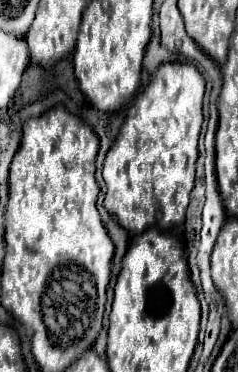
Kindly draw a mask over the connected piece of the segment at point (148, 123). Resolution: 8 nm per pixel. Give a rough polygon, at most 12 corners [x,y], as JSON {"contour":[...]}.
{"contour":[[163,63],[103,161],[129,235],[183,223],[205,81]]}

